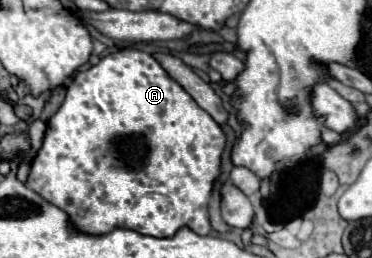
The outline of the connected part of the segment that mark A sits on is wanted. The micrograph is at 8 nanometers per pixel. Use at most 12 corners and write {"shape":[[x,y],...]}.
{"shape":[[151,54],[81,70],[27,186],[87,234],[211,232],[225,134]]}

